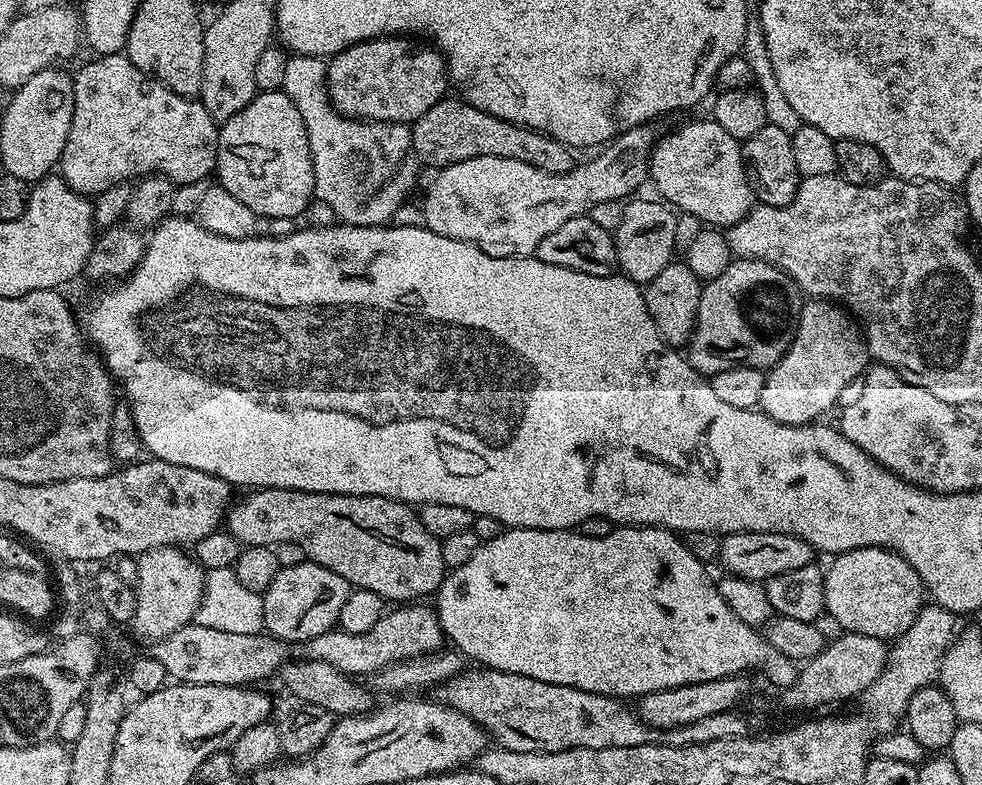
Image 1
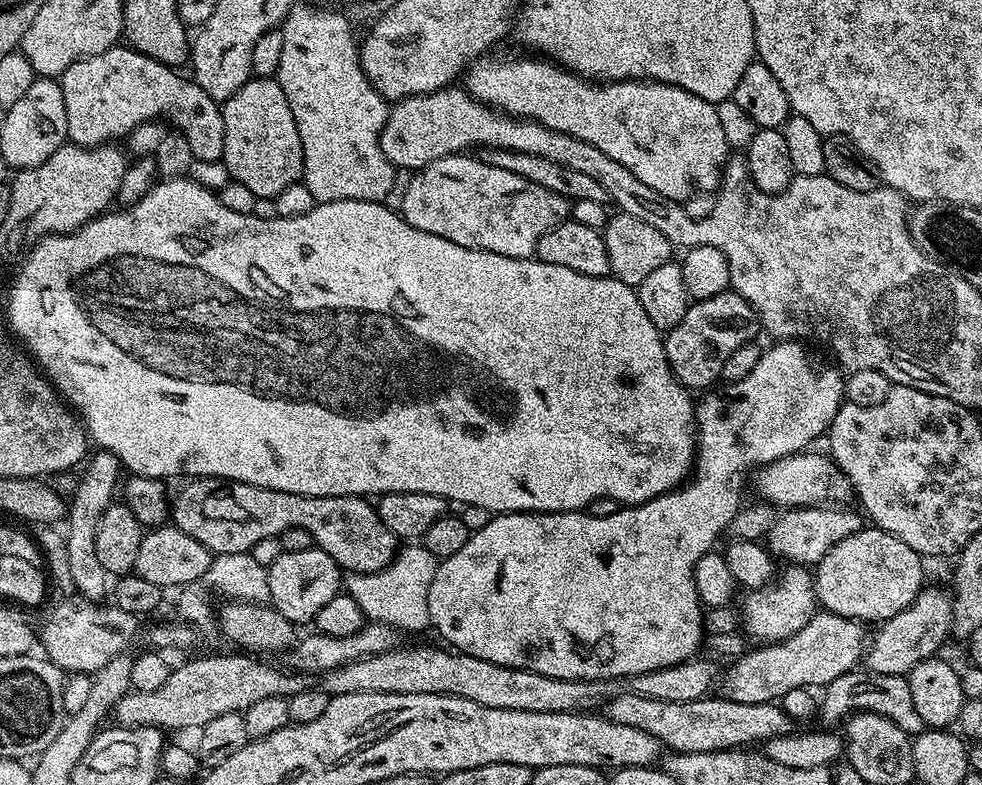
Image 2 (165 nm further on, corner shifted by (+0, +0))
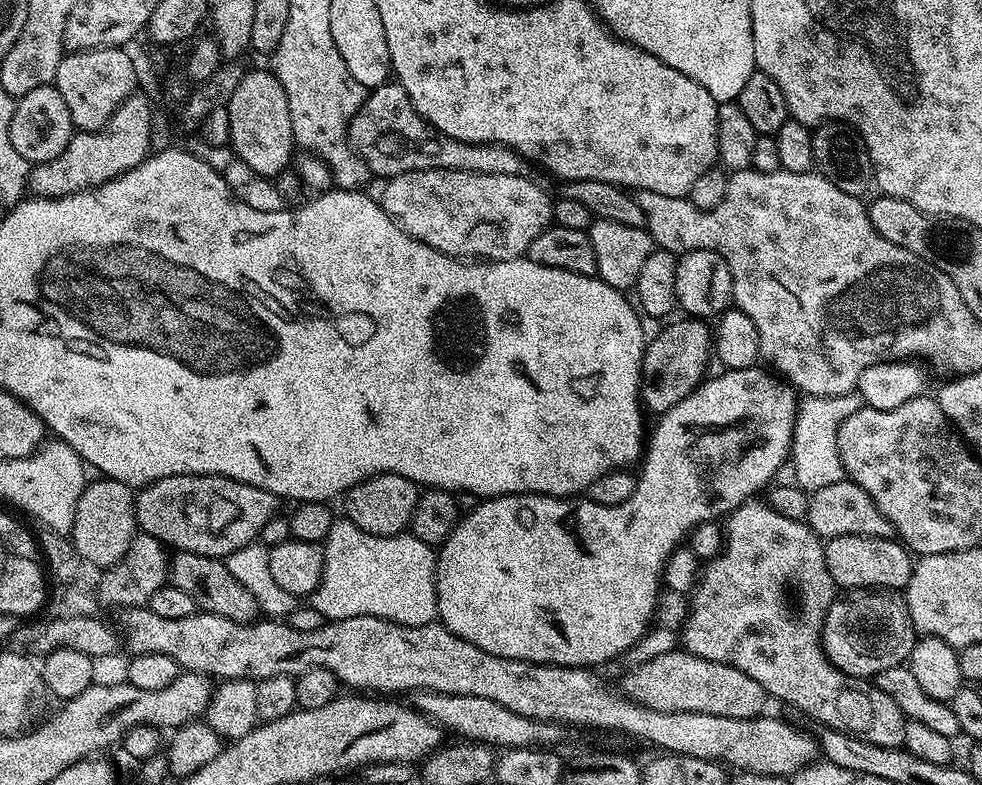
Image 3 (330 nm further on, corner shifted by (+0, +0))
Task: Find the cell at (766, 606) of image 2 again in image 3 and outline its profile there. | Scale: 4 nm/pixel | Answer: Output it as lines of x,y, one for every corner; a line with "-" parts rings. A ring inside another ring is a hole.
760,498
748,500
742,506
738,506
726,517
726,531
724,534
724,548
719,554
703,565
702,571
696,581
696,587
690,593
690,607
687,620
682,627
682,644
690,654
698,658
706,658
710,662
722,662
742,670
742,674
750,674
758,686
762,686
773,701
785,700
788,704
796,704
800,712
813,716
817,725
834,730
842,730
854,738
862,738
866,742
874,742
883,748
898,748
904,743
904,726
906,718
898,705
892,701
890,694
886,694
875,682
868,678
851,676
842,670
838,670
828,660
824,647
820,644
820,631
824,625
826,614
830,610
833,600
838,596
838,585
834,578
830,578
830,570
826,566
826,554
824,553
825,541
816,535
816,531
804,520
786,518
786,514
778,514
770,505

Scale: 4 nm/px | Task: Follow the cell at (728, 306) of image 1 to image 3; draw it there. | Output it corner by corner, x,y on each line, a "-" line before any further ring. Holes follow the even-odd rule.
673,319
656,337
647,341
640,371
640,402
649,413
662,414
670,406
678,406
705,379
708,356
714,352
714,336
703,319

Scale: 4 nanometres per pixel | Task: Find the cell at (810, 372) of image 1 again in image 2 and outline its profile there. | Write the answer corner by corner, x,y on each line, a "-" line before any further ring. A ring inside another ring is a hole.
781,340
771,345
773,348
765,347
761,351
760,357
758,358
758,366
754,366
754,370
750,370
750,374
746,374
746,378
742,378
738,382
733,384
725,383
724,388
717,387
715,390
709,391
707,394
699,397
698,403
694,408
694,423
696,425
696,459
694,461
694,475
687,482
680,485
680,487
674,489
673,492
667,492
662,494
658,498
654,498
650,502
642,502
641,504
633,504
631,506
620,506
616,513
607,515
606,518
596,518
588,516
587,511
581,510
578,512
501,512
493,515
490,522
486,522
486,526
482,526
482,530
471,533
466,542
466,546
462,546
462,550
458,550
458,554
450,554
450,558
439,561
436,566
436,573
434,574
434,582
430,582
430,594
428,595
428,605
430,606
430,624
436,632
441,636
445,645
451,646
457,652
466,652
468,655
474,658
482,658
486,662
494,662
498,666
510,666
511,668
517,668
518,670
530,670
531,672
537,672
538,674
546,674
550,678
562,678
563,680
611,680
613,682
619,681
619,676
625,676
625,678
631,678
633,676
641,676
647,672
653,672
659,668
669,668
675,664
681,664
687,660
693,659
697,655
696,652
700,646
705,643
706,631
704,626
705,609
702,607
700,599
698,598
698,592
694,590
694,566
698,566
698,558
702,558
702,554
713,551
714,545
712,544
716,540
716,536
723,537
728,530
728,523
730,518
734,518
734,514
740,511
742,507
742,499
740,495
744,492
744,483
749,483
750,473
753,470
759,470
764,465
774,462
778,458
783,456
789,456
795,452
805,451
809,447
808,444
811,440
816,440
827,433
828,428
832,425
832,419
834,414
838,414
841,403
844,400
844,381
845,377
842,375
839,367
833,366
831,363
823,364
820,360
815,360
810,353
807,352
805,345
799,340

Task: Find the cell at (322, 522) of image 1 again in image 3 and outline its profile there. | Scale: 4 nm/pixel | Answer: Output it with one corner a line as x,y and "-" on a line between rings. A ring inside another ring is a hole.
171,476
139,489
136,522
140,532
158,538
169,549
227,558
259,537
262,526
281,511
280,504
270,490
225,476

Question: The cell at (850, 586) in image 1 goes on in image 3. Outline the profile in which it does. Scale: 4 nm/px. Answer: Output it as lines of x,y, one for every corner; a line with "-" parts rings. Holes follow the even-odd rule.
843,536
827,541
824,553
830,578
844,590
904,590
912,577
913,553
896,538

